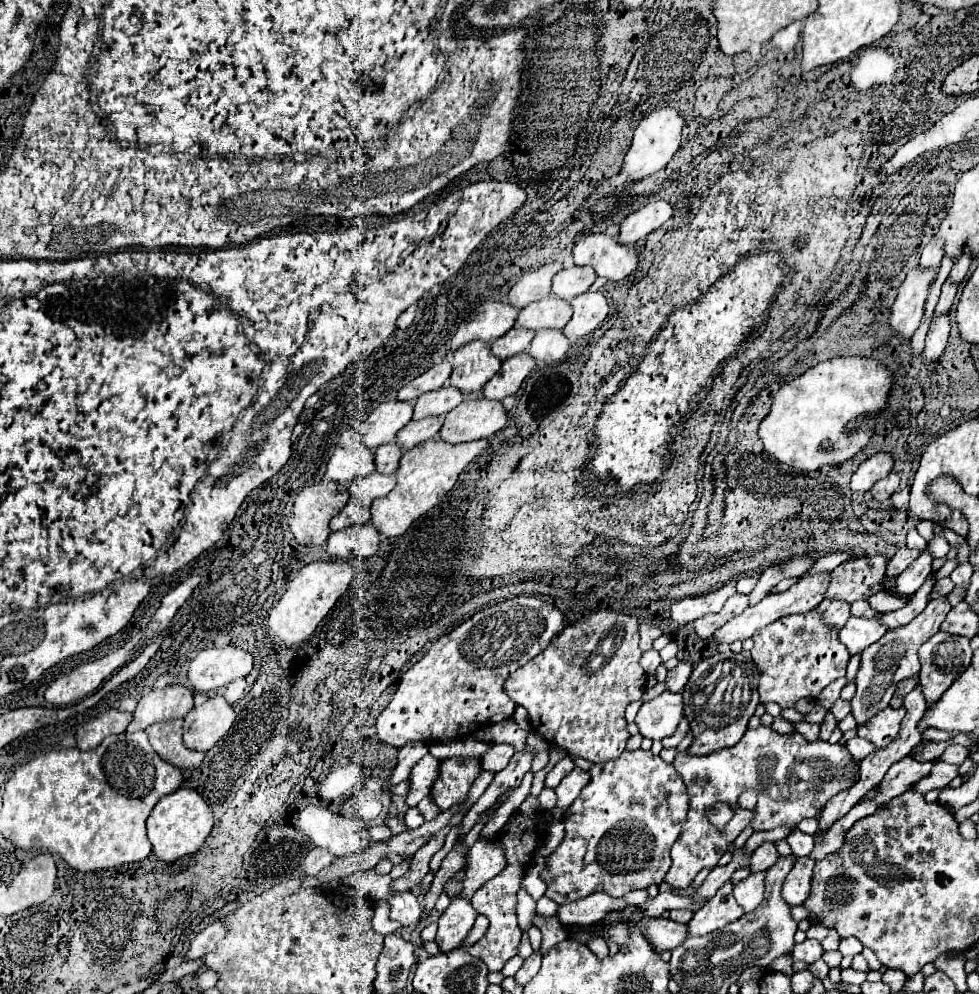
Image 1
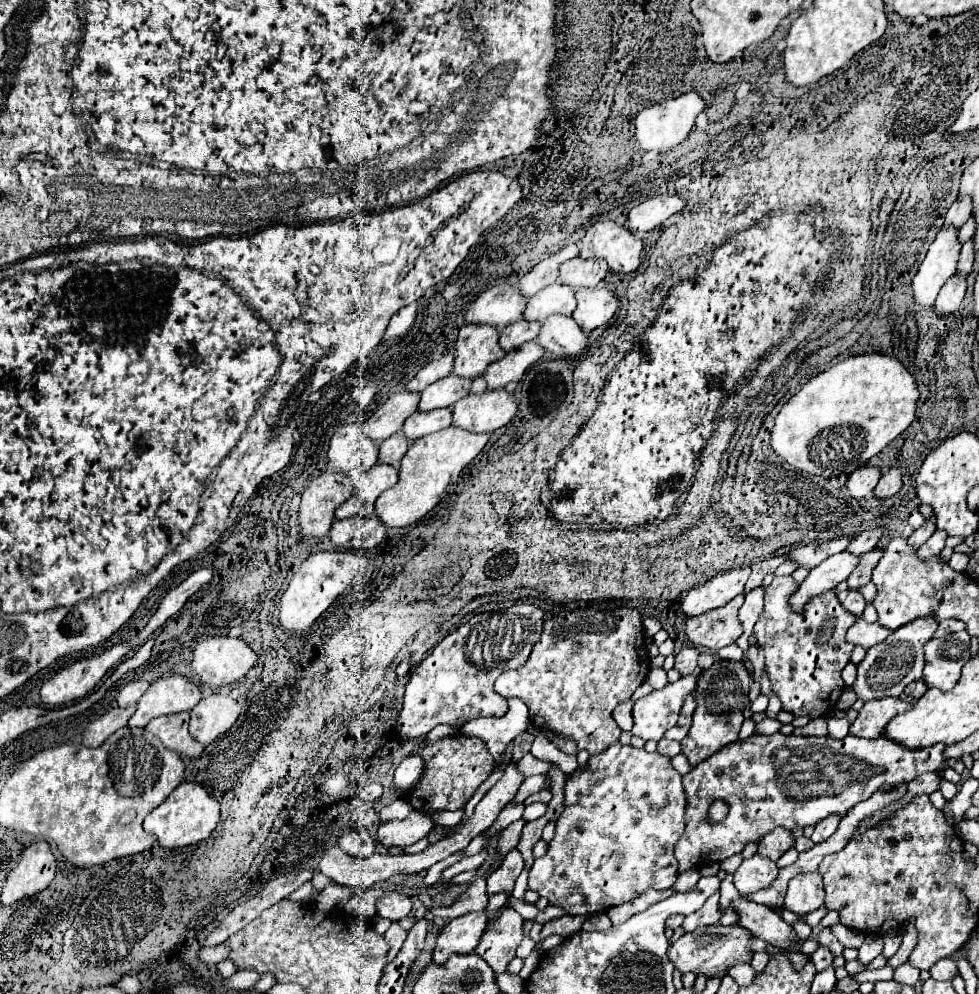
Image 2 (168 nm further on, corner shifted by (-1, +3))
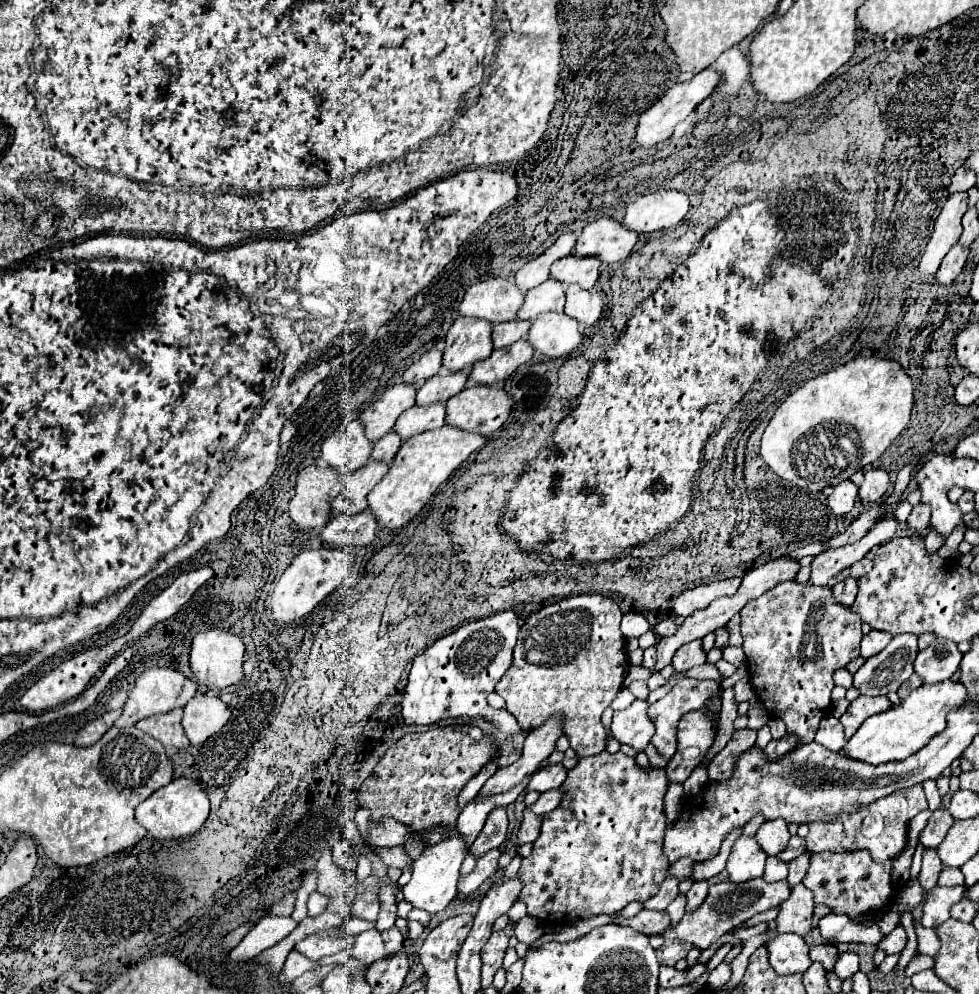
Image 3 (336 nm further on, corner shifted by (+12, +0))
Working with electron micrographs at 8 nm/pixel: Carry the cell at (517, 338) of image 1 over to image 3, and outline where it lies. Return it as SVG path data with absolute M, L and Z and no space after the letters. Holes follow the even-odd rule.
M511 320L493 328L493 348L505 348L521 340L529 332L531 320Z

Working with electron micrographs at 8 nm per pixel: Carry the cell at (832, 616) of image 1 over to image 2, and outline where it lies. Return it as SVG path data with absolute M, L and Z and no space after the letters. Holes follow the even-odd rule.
M844 589L844 591L838 593L838 599L850 613L862 617L866 601L864 601L864 597L862 597L862 593L858 589Z

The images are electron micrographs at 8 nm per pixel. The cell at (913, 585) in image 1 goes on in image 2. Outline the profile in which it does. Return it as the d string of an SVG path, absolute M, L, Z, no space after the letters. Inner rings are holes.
M936 531L936 533L918 549L918 555L922 555L922 559L940 555L940 551L942 551L944 545L946 545L946 537L948 537L946 531Z

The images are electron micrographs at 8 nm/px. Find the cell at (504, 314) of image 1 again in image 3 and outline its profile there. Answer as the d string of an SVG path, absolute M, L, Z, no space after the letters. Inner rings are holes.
M489 278L485 282L473 284L465 292L457 312L459 316L473 316L489 320L491 324L501 324L513 320L521 304L523 294L513 280Z

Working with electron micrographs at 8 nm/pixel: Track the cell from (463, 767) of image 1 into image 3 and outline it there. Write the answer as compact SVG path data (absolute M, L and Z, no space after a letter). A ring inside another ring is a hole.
M433 728L405 734L385 752L373 774L359 788L359 804L371 812L371 820L391 816L417 834L439 824L453 826L459 816L459 790L487 764L495 748L491 736L473 740L465 728L459 730L461 734L455 732L455 728Z

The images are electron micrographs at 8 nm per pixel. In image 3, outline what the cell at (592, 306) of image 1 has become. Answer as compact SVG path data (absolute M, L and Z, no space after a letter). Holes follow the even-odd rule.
M569 286L565 314L573 316L583 326L591 326L603 314L603 300L597 290L583 290L579 286Z

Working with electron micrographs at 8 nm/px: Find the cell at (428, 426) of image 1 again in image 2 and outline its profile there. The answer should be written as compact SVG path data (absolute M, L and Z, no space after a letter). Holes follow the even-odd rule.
M434 409L434 411L416 411L404 421L404 433L408 439L418 439L428 433L450 427L452 409Z

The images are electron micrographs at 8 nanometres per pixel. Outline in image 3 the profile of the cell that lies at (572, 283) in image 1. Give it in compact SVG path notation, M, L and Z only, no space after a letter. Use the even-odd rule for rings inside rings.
M565 256L551 266L551 278L563 284L577 284L583 290L591 290L597 282L601 262L597 258L575 258Z

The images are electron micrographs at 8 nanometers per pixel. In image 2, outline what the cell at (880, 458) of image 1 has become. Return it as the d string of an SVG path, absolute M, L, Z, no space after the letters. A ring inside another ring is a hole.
M860 467L848 477L846 487L848 487L848 491L850 491L850 495L854 499L864 499L866 495L870 495L874 491L878 479L880 479L880 469L876 469L876 467Z

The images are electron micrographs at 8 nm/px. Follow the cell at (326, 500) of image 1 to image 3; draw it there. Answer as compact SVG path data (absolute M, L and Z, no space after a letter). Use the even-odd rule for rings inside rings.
M309 466L297 476L295 496L289 502L289 516L303 530L323 528L329 522L331 502L339 494L337 470Z

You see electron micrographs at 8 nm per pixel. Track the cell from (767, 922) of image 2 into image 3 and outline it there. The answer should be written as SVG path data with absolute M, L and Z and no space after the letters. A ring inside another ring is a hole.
M777 934L765 942L769 950L769 962L777 974L805 972L811 966L809 946L797 934Z

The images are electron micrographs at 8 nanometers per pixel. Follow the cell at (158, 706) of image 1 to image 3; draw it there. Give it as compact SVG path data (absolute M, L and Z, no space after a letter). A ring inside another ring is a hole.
M149 668L137 678L137 682L135 682L133 690L129 692L127 702L125 702L123 714L117 718L115 726L117 728L135 726L135 722L139 722L141 718L163 714L163 712L171 712L175 708L183 708L193 698L195 690L197 690L197 684L193 680L189 680L187 676L183 676L181 672L177 672L177 670L171 670L171 668Z

